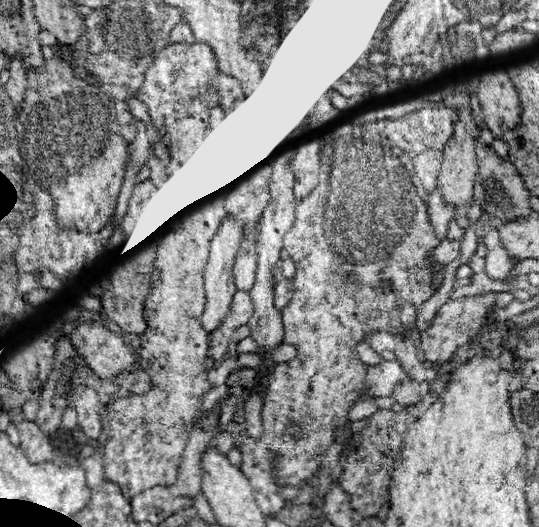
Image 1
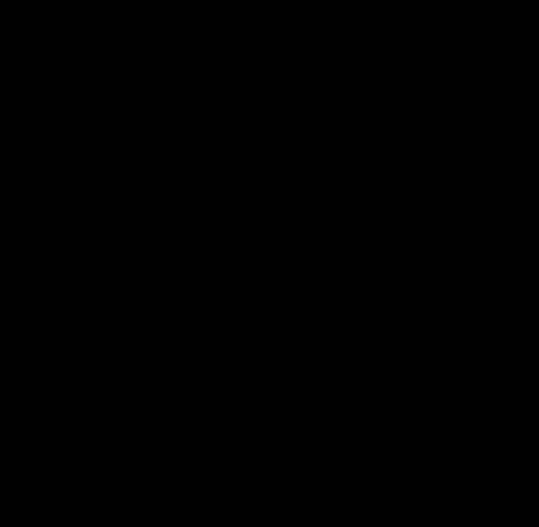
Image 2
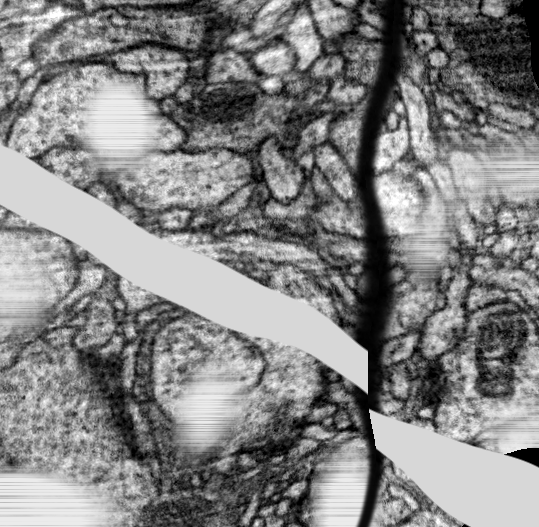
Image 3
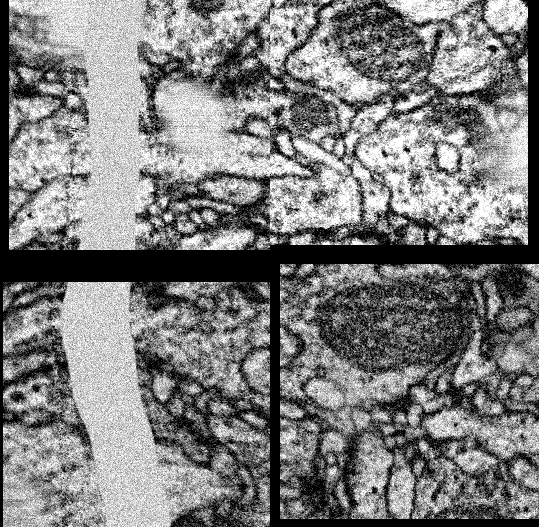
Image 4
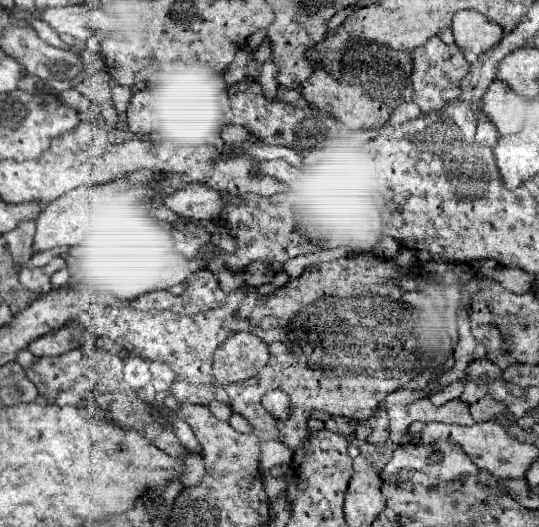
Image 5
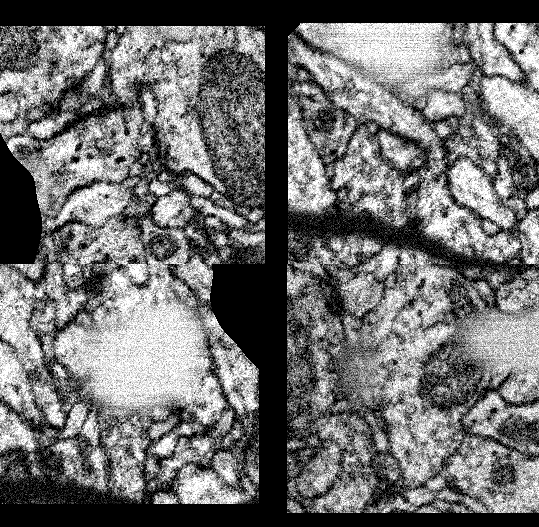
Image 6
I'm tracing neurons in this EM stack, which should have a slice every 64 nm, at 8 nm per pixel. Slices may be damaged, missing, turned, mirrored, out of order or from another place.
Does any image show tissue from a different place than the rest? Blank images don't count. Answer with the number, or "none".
3

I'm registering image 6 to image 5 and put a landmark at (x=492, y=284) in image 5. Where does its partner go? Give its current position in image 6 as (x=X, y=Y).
(x=364, y=440)

